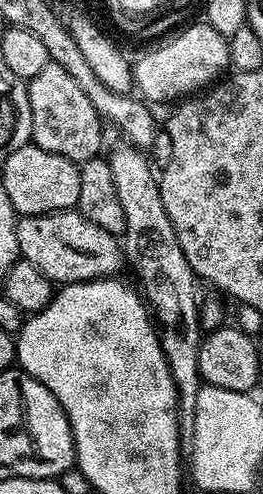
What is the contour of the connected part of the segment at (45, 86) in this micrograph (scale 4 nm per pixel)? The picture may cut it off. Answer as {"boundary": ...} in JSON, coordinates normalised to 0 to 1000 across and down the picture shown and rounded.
{"boundary":[[[186,130],[148,152],[106,158],[110,215],[118,217],[122,291],[163,306],[240,314],[259,326],[297,330],[373,316],[384,302],[384,253],[392,239],[361,225],[346,200],[240,136]]]}

